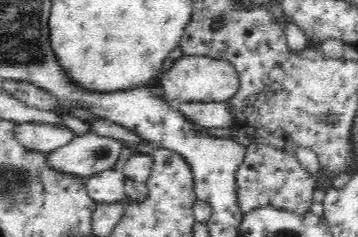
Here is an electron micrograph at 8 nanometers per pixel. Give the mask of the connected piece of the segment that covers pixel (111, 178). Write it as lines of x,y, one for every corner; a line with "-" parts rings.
108,171
90,176
84,181
84,189
87,195
93,199
95,206
111,206
119,203
126,196
123,191
124,173

